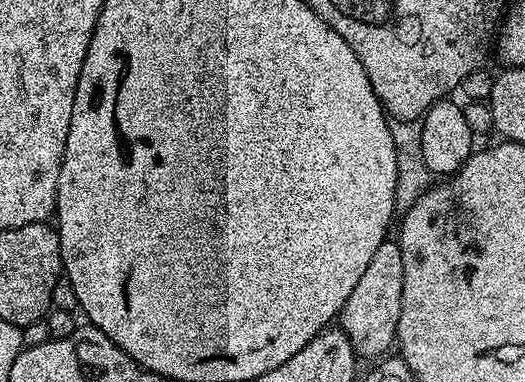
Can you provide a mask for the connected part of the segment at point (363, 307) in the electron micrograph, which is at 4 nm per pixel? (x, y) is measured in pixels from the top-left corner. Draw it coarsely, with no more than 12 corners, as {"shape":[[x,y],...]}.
{"shape":[[372,254],[340,313],[359,357],[395,347],[404,258]]}

